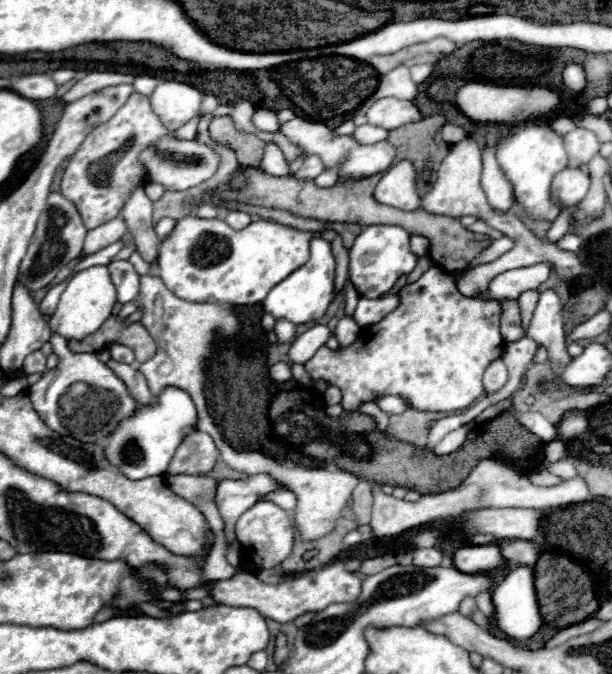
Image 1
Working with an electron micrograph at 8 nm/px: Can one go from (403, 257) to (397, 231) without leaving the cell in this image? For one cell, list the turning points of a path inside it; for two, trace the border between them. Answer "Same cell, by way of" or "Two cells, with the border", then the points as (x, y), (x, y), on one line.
Same cell, by way of (397, 253)

